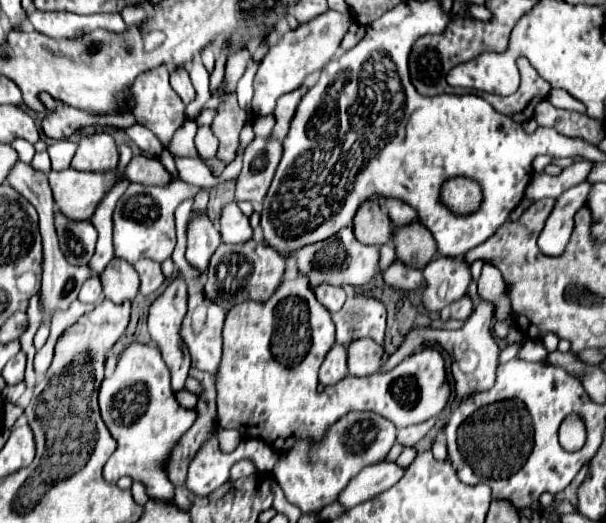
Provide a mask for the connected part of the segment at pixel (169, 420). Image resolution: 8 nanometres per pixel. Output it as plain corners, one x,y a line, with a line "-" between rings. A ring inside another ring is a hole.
131,344
123,352
113,376
105,378
101,384
99,408
103,422
117,440
117,450
103,468
103,478
115,484
119,478
129,476
145,484
147,496
151,500
171,502
175,488
167,480
163,466
177,438
195,424
197,410
185,410
175,400
175,392
169,384
169,372
157,346

